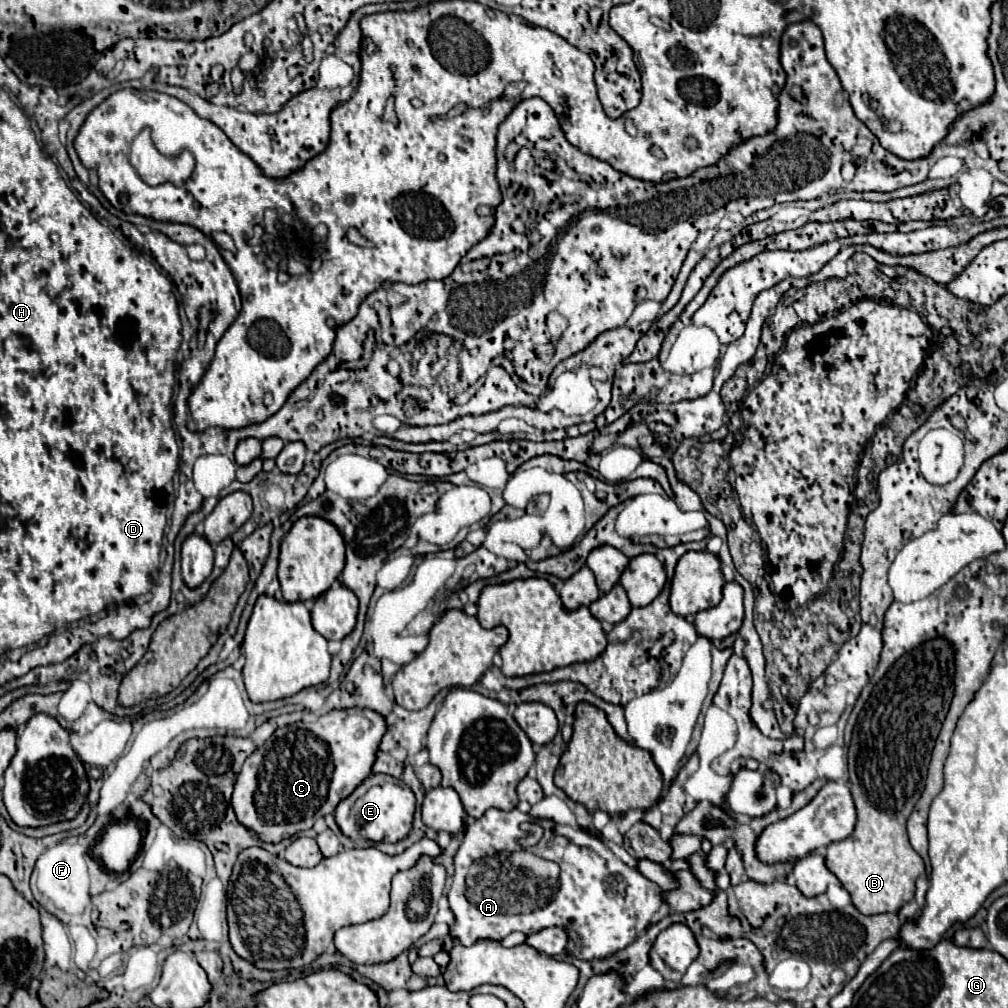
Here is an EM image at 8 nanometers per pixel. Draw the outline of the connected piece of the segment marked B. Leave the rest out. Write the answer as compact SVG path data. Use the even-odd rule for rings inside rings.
M935 637L919 647L911 649L895 661L895 665L883 675L883 679L873 687L869 701L859 713L857 725L853 729L853 739L849 745L849 781L853 781L853 799L857 805L857 825L853 831L855 839L843 839L827 847L825 861L829 869L837 875L841 885L851 893L853 905L863 915L877 913L897 913L915 895L915 881L925 873L925 861L919 853L913 853L909 845L905 823L911 815L921 791L925 787L927 769L931 761L931 751L935 739L941 731L943 719L949 711L951 699L955 695L955 647L945 637Z

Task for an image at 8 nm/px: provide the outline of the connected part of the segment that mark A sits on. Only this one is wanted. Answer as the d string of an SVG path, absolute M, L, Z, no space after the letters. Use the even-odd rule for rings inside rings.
M517 807L511 811L501 811L501 809L489 809L483 817L473 819L467 829L465 829L465 839L461 843L461 847L455 853L455 871L453 871L453 885L447 893L451 911L455 915L455 923L451 927L451 937L469 947L475 945L481 939L491 939L491 941L501 941L503 937L507 937L513 931L521 931L525 935L533 935L545 927L561 927L567 933L567 951L581 959L579 947L597 947L603 957L617 953L621 949L625 949L629 943L633 943L639 933L643 933L649 927L649 921L653 917L653 913L661 907L661 889L649 881L643 879L643 875L625 865L621 859L613 857L607 859L599 853L595 853L589 847L581 847L575 845L569 837L561 835L555 831L557 825L553 821L539 821L535 817L531 817L529 813L521 813ZM525 821L537 821L541 825L549 825L551 827L551 837L543 837L537 845L531 847L531 851L543 859L549 859L553 863L559 863L559 891L547 899L547 901L539 901L537 903L521 903L521 899L509 899L509 881L501 881L501 877L505 877L505 869L501 867L501 851L521 851L523 847L517 843L517 837L529 837L531 833L521 829L521 823Z

